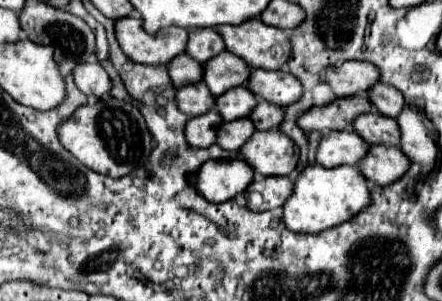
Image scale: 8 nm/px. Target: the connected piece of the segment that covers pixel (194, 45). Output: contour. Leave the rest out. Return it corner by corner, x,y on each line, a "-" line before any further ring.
191,29
189,31
189,39
187,39
187,55
191,55
195,61
205,63
207,59
219,55
221,51
225,51
223,47
223,39
219,37
219,33
215,29

